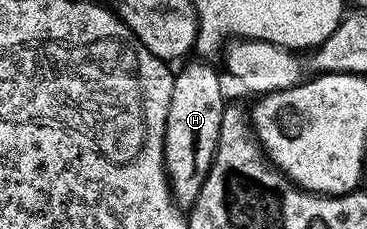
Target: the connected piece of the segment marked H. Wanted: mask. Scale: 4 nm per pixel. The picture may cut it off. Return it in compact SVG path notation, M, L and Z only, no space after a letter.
M199 60L199 61L203 61L203 62L188 61L186 64L183 64L183 65L188 64L188 66L183 66L180 68L180 70L176 69L174 71L175 79L173 80L173 96L169 96L169 116L165 116L165 168L167 169L167 183L169 183L169 185L171 186L171 195L175 197L176 206L180 208L189 208L197 200L197 192L201 192L201 184L205 184L205 176L209 176L209 168L213 164L213 156L217 152L217 144L219 143L219 137L221 136L221 116L223 115L223 107L225 105L225 99L223 99L223 82L221 79L219 79L218 72L215 71L214 68L211 67L209 63L207 63L210 61L207 60Z

